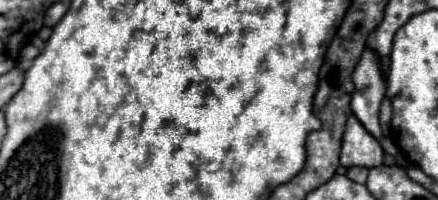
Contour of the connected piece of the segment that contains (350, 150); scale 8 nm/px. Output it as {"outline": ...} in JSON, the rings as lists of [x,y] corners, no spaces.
{"outline":[[[351,114],[347,118],[347,130],[343,134],[341,166],[345,166],[345,168],[351,168],[351,166],[375,168],[379,164],[383,164],[381,144]]]}

